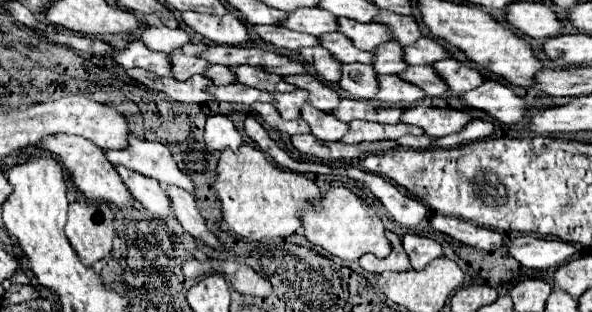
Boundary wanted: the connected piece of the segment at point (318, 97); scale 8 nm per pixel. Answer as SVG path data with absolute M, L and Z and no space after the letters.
M299 74L299 76L285 76L283 80L289 84L295 84L297 88L307 90L309 92L307 102L323 112L329 112L339 104L339 94L335 90L331 90L329 86L325 86L323 82L319 82L319 78L315 78L315 76Z

